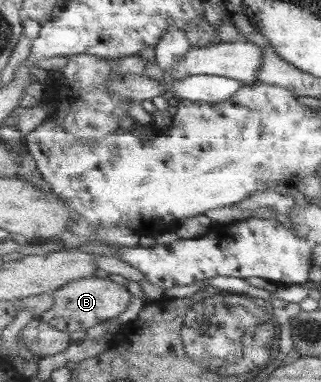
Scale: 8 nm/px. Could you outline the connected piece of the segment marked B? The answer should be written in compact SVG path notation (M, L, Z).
M97 276L78 279L60 287L54 293L55 305L42 316L46 323L59 331L73 333L76 331L87 331L95 325L103 324L107 319L119 317L127 311L132 302L132 293L128 287L123 287L115 281L101 279Z

